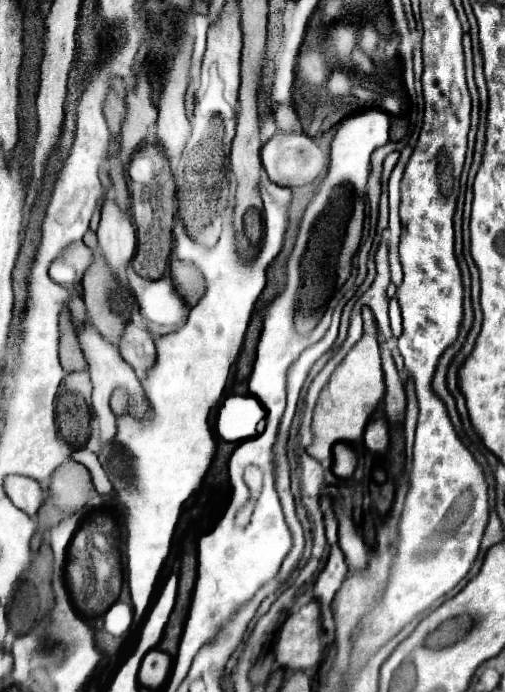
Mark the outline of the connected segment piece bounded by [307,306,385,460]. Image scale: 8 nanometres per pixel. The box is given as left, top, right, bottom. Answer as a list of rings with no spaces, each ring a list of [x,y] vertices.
[[[365,306],[363,310],[363,326],[365,334],[361,336],[361,342],[349,350],[349,354],[343,358],[343,362],[335,368],[329,382],[319,394],[319,400],[313,410],[311,420],[311,432],[313,442],[307,446],[307,454],[315,460],[331,458],[331,448],[335,442],[357,442],[363,436],[363,428],[373,414],[373,410],[379,406],[385,394],[385,382],[383,382],[383,370],[381,370],[381,358],[379,358],[379,344],[377,344],[377,328],[375,318],[371,310]]]

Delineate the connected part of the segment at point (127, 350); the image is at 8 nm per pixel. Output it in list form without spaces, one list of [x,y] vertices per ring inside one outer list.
[[[129,322],[125,326],[125,334],[121,336],[121,356],[135,368],[137,374],[145,372],[155,362],[155,346],[147,328]]]

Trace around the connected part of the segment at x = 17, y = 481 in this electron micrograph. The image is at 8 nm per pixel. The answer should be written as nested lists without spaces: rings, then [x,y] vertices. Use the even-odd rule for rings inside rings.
[[[7,476],[3,480],[3,488],[5,488],[5,494],[11,498],[11,502],[17,508],[27,512],[29,516],[35,516],[37,508],[41,506],[41,500],[43,500],[43,490],[39,488],[39,484],[33,478]]]

